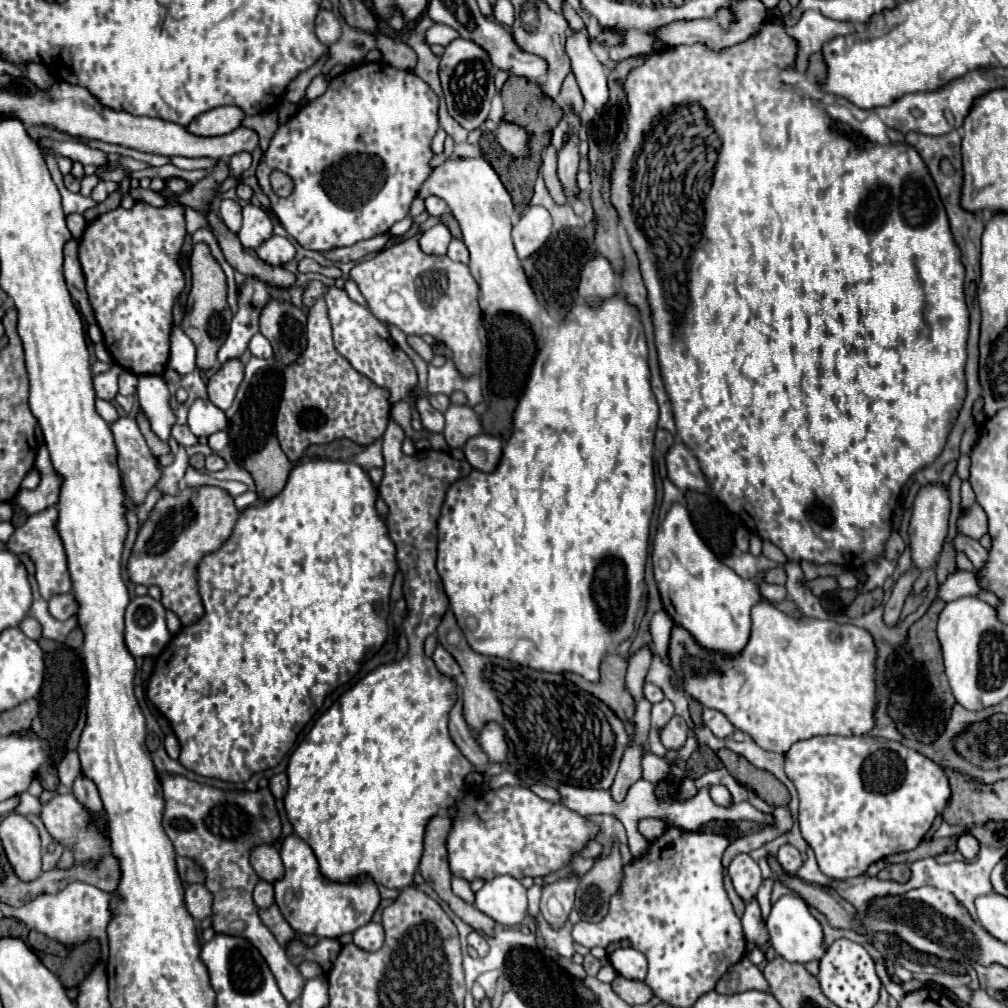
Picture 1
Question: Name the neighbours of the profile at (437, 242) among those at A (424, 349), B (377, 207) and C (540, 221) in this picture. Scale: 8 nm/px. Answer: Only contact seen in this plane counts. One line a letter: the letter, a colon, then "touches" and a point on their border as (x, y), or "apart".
A: apart
B: apart
C: apart

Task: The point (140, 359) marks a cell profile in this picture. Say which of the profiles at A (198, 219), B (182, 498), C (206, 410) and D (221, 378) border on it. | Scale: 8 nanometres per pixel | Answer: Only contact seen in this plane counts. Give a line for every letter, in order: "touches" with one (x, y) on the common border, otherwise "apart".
A: touches (184, 219)
B: apart
C: apart
D: apart

